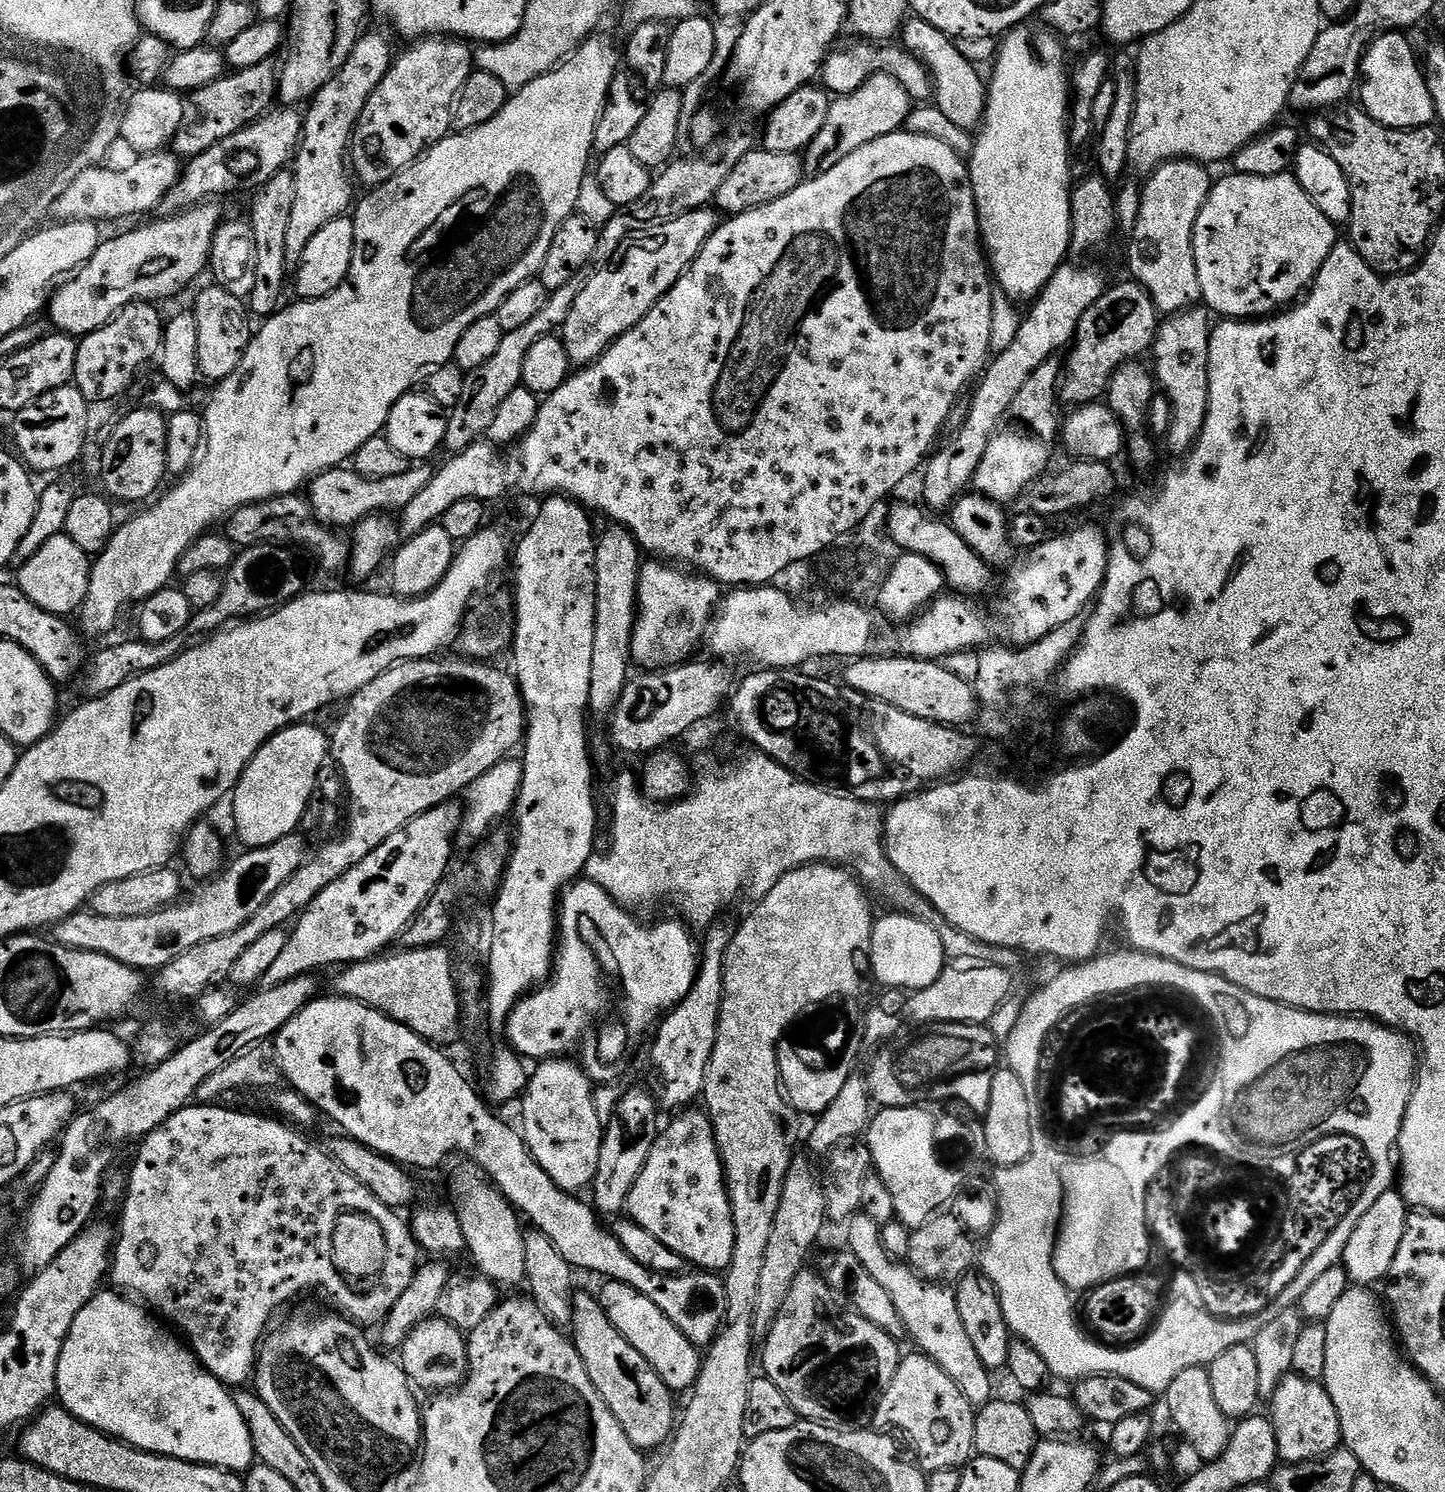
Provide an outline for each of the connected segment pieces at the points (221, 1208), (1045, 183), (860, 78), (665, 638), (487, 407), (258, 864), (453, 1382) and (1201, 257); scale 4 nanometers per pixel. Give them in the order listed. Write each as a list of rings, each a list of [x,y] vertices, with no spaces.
[[[189,1106],[189,1107],[186,1107],[186,1108],[183,1108],[183,1109],[182,1109],[182,1110],[178,1110],[178,1111],[177,1111],[177,1112],[176,1112],[176,1113],[175,1113],[175,1114],[173,1114],[173,1115],[172,1115],[172,1116],[171,1116],[171,1117],[170,1117],[170,1118],[169,1118],[169,1119],[168,1119],[168,1120],[167,1120],[167,1121],[166,1121],[166,1122],[162,1122],[162,1126],[158,1126],[158,1130],[154,1130],[154,1131],[153,1131],[153,1132],[151,1132],[151,1133],[150,1133],[150,1135],[149,1135],[149,1136],[145,1136],[145,1137],[144,1137],[144,1139],[143,1139],[143,1140],[141,1140],[141,1141],[139,1141],[139,1144],[138,1144],[138,1147],[137,1147],[137,1148],[140,1148],[140,1149],[138,1149],[138,1150],[137,1150],[137,1152],[136,1152],[136,1165],[134,1165],[134,1166],[133,1166],[133,1168],[132,1168],[132,1176],[131,1176],[131,1172],[130,1172],[130,1175],[129,1175],[129,1176],[128,1176],[128,1177],[127,1177],[127,1180],[126,1180],[126,1191],[125,1191],[125,1193],[124,1193],[124,1198],[123,1198],[123,1201],[122,1201],[122,1207],[124,1207],[124,1209],[122,1209],[122,1210],[121,1210],[121,1212],[120,1212],[120,1228],[119,1228],[119,1224],[118,1224],[118,1231],[117,1231],[117,1232],[116,1232],[116,1233],[115,1233],[115,1236],[114,1236],[114,1255],[113,1255],[113,1257],[112,1257],[112,1259],[111,1259],[111,1261],[110,1261],[110,1280],[113,1280],[113,1282],[114,1282],[114,1283],[116,1283],[116,1284],[117,1284],[117,1285],[116,1285],[116,1284],[113,1284],[113,1285],[115,1285],[115,1287],[116,1287],[116,1288],[117,1288],[117,1289],[120,1289],[120,1290],[123,1290],[123,1291],[124,1291],[124,1292],[125,1292],[125,1293],[128,1293],[128,1294],[131,1294],[131,1295],[132,1295],[132,1296],[133,1296],[133,1297],[136,1297],[136,1298],[139,1298],[139,1299],[140,1299],[140,1300],[141,1300],[141,1301],[143,1301],[143,1303],[144,1303],[144,1304],[145,1304],[145,1305],[147,1305],[147,1307],[148,1307],[148,1308],[149,1308],[149,1309],[152,1309],[152,1310],[155,1310],[155,1311],[156,1311],[156,1312],[157,1312],[157,1313],[159,1313],[159,1315],[160,1315],[160,1316],[161,1316],[161,1317],[163,1317],[163,1319],[164,1319],[164,1320],[165,1320],[165,1321],[167,1321],[167,1323],[168,1323],[168,1324],[169,1324],[169,1325],[172,1325],[172,1324],[177,1324],[177,1326],[178,1326],[178,1327],[180,1327],[180,1328],[181,1328],[181,1330],[182,1330],[182,1331],[184,1331],[184,1336],[185,1336],[185,1337],[184,1337],[184,1336],[183,1336],[183,1339],[184,1339],[184,1340],[185,1340],[185,1341],[187,1341],[187,1343],[188,1343],[188,1344],[189,1344],[189,1345],[190,1345],[190,1347],[191,1347],[191,1349],[192,1349],[192,1351],[193,1351],[193,1352],[195,1352],[195,1354],[196,1354],[196,1359],[197,1359],[197,1360],[199,1360],[199,1361],[200,1361],[200,1363],[201,1363],[201,1364],[203,1364],[203,1365],[204,1365],[204,1369],[205,1369],[205,1370],[206,1370],[206,1371],[208,1371],[208,1372],[209,1372],[209,1374],[210,1374],[210,1375],[211,1375],[211,1376],[213,1376],[213,1377],[214,1377],[214,1378],[218,1378],[218,1379],[219,1379],[219,1380],[220,1380],[220,1381],[221,1381],[221,1382],[222,1382],[222,1383],[224,1383],[224,1384],[225,1384],[225,1386],[233,1386],[233,1385],[232,1385],[232,1384],[240,1384],[240,1385],[236,1385],[236,1386],[244,1386],[244,1385],[247,1385],[247,1384],[244,1384],[244,1383],[246,1383],[246,1382],[247,1382],[247,1380],[248,1380],[248,1383],[249,1383],[249,1381],[251,1381],[251,1380],[252,1380],[252,1379],[253,1379],[253,1377],[255,1377],[255,1374],[256,1374],[256,1357],[257,1357],[257,1355],[258,1355],[258,1353],[259,1353],[259,1350],[260,1350],[260,1345],[261,1345],[261,1343],[262,1343],[262,1341],[263,1341],[263,1339],[264,1339],[264,1337],[265,1337],[265,1335],[266,1335],[266,1333],[267,1333],[267,1332],[268,1332],[268,1331],[269,1331],[269,1328],[270,1328],[270,1325],[268,1325],[268,1323],[270,1323],[270,1322],[271,1322],[271,1320],[272,1320],[272,1315],[274,1315],[274,1314],[275,1314],[275,1312],[276,1312],[276,1311],[278,1311],[278,1310],[279,1310],[279,1308],[280,1308],[280,1307],[282,1307],[282,1306],[283,1306],[283,1304],[288,1304],[288,1303],[290,1303],[290,1302],[291,1302],[291,1300],[296,1300],[296,1299],[298,1299],[298,1298],[299,1298],[299,1296],[300,1296],[300,1295],[302,1295],[302,1294],[303,1294],[303,1292],[308,1292],[308,1291],[310,1291],[310,1290],[311,1290],[311,1288],[317,1288],[317,1290],[318,1290],[318,1291],[320,1291],[320,1292],[321,1292],[321,1294],[322,1294],[322,1295],[324,1295],[324,1296],[329,1296],[329,1298],[330,1298],[330,1299],[332,1299],[332,1304],[333,1304],[333,1306],[334,1306],[334,1307],[336,1307],[336,1308],[333,1308],[333,1309],[335,1309],[335,1311],[336,1311],[336,1312],[337,1312],[337,1313],[340,1313],[340,1314],[343,1314],[343,1315],[345,1315],[345,1316],[347,1316],[347,1317],[348,1317],[348,1319],[349,1319],[349,1320],[351,1320],[351,1321],[353,1321],[353,1322],[355,1322],[355,1323],[357,1323],[357,1324],[359,1324],[359,1325],[361,1325],[361,1326],[369,1326],[369,1325],[368,1325],[368,1324],[375,1324],[375,1326],[376,1326],[376,1325],[379,1325],[379,1324],[380,1324],[380,1323],[381,1323],[381,1322],[382,1322],[382,1321],[383,1321],[383,1320],[385,1320],[385,1318],[387,1318],[387,1315],[388,1315],[388,1314],[390,1314],[390,1312],[391,1312],[391,1308],[392,1308],[392,1307],[394,1307],[394,1306],[395,1306],[395,1305],[396,1305],[396,1303],[397,1303],[397,1302],[398,1302],[398,1298],[402,1298],[402,1294],[406,1294],[406,1286],[410,1286],[410,1282],[411,1282],[411,1281],[412,1281],[412,1279],[414,1279],[414,1278],[415,1278],[415,1277],[416,1277],[416,1269],[417,1269],[417,1267],[418,1267],[418,1259],[417,1259],[417,1260],[416,1260],[416,1252],[417,1252],[417,1253],[418,1253],[418,1245],[417,1245],[417,1242],[416,1242],[416,1240],[415,1240],[415,1238],[414,1238],[414,1237],[412,1237],[412,1234],[411,1234],[411,1231],[410,1231],[410,1228],[409,1228],[409,1225],[408,1225],[408,1224],[407,1224],[407,1223],[406,1223],[406,1220],[405,1220],[405,1217],[404,1217],[404,1220],[403,1220],[403,1218],[402,1218],[402,1217],[400,1217],[400,1216],[403,1216],[403,1215],[401,1215],[401,1213],[400,1213],[400,1212],[399,1212],[399,1211],[396,1211],[396,1210],[393,1210],[393,1209],[391,1209],[391,1208],[387,1208],[387,1206],[385,1206],[385,1205],[384,1205],[384,1204],[383,1204],[383,1203],[382,1203],[382,1202],[378,1202],[378,1198],[374,1198],[374,1194],[370,1194],[370,1190],[366,1190],[366,1186],[362,1186],[362,1182],[358,1182],[358,1178],[354,1178],[354,1174],[350,1174],[350,1173],[349,1173],[349,1172],[347,1172],[347,1171],[346,1171],[346,1169],[344,1169],[344,1167],[343,1167],[343,1166],[341,1166],[341,1165],[340,1165],[340,1164],[339,1164],[339,1163],[338,1163],[338,1162],[337,1162],[337,1161],[336,1161],[336,1160],[335,1160],[335,1159],[334,1159],[334,1158],[333,1158],[333,1157],[332,1157],[332,1156],[329,1156],[329,1155],[328,1155],[328,1153],[327,1153],[327,1151],[325,1151],[325,1149],[324,1149],[324,1148],[323,1148],[323,1147],[321,1147],[321,1145],[320,1145],[320,1148],[319,1148],[319,1146],[318,1146],[318,1145],[316,1145],[316,1144],[311,1144],[311,1142],[310,1142],[310,1141],[308,1141],[308,1140],[307,1140],[307,1138],[306,1138],[306,1137],[304,1137],[304,1136],[299,1136],[299,1134],[298,1134],[298,1133],[296,1133],[296,1132],[291,1132],[291,1130],[290,1130],[290,1129],[292,1129],[292,1128],[291,1128],[291,1127],[289,1127],[289,1125],[288,1125],[288,1124],[287,1124],[287,1123],[284,1123],[284,1122],[281,1122],[281,1121],[280,1121],[280,1120],[279,1120],[279,1119],[276,1119],[276,1120],[277,1120],[277,1121],[276,1121],[276,1120],[271,1120],[271,1118],[270,1118],[270,1117],[268,1117],[268,1116],[251,1116],[251,1114],[250,1114],[250,1113],[248,1113],[248,1112],[235,1112],[235,1110],[234,1110],[234,1109],[232,1109],[232,1108],[218,1108],[218,1107],[219,1107],[219,1106]]]
[[[1021,26],[1012,29],[1003,37],[999,45],[999,51],[994,59],[996,69],[992,72],[992,80],[987,85],[988,105],[984,111],[982,127],[975,133],[975,148],[971,152],[967,161],[968,172],[972,175],[972,189],[976,199],[976,216],[980,220],[980,238],[983,247],[986,249],[986,259],[990,265],[990,271],[1002,291],[1013,302],[1020,300],[1035,301],[1040,292],[1048,285],[1050,278],[1058,271],[1060,265],[1065,263],[1069,255],[1072,242],[1072,219],[1070,210],[1072,209],[1072,190],[1074,179],[1072,180],[1072,159],[1073,153],[1070,151],[1070,68],[1064,61],[1064,48],[1061,37],[1057,36],[1051,28],[1039,26],[1040,28],[1028,28],[1032,26]]]
[[[876,42],[852,43],[856,44],[850,45],[849,48],[837,47],[835,50],[829,51],[828,56],[824,59],[822,84],[829,93],[845,96],[861,88],[872,76],[886,72],[888,75],[898,78],[898,82],[902,82],[902,90],[906,90],[906,94],[910,94],[913,102],[933,99],[934,85],[932,75],[928,73],[928,67],[909,55],[903,47],[881,46]]]
[[[656,558],[649,559],[640,570],[632,660],[640,663],[644,670],[663,670],[685,663],[691,657],[688,655],[705,639],[721,600],[721,585],[709,576],[693,574]]]
[[[575,283],[567,284],[551,293],[542,306],[542,311],[531,320],[524,323],[518,330],[505,332],[502,343],[484,365],[478,366],[478,370],[470,370],[464,377],[462,386],[462,398],[447,413],[448,425],[444,435],[443,447],[449,448],[452,454],[466,450],[466,446],[474,446],[474,442],[485,439],[490,430],[490,422],[498,414],[502,402],[510,398],[510,394],[516,388],[521,387],[522,366],[526,362],[526,353],[531,350],[542,338],[553,335],[557,330],[563,329],[566,318],[570,318],[570,310],[574,310],[574,298],[578,288]]]
[[[291,835],[270,846],[241,851],[232,868],[225,867],[211,882],[197,887],[200,889],[196,892],[196,900],[185,899],[142,918],[102,918],[90,910],[81,910],[59,920],[51,929],[51,939],[74,950],[106,954],[106,958],[114,958],[137,970],[162,969],[178,958],[178,954],[190,950],[190,946],[230,934],[256,914],[270,895],[299,868],[299,863],[294,862],[294,841]]]
[[[439,1318],[424,1319],[423,1322],[421,1322],[420,1325],[417,1326],[416,1329],[410,1333],[410,1335],[408,1335],[406,1342],[400,1345],[398,1349],[398,1363],[400,1367],[403,1368],[404,1372],[408,1375],[408,1379],[412,1381],[413,1385],[415,1385],[417,1389],[425,1388],[425,1390],[428,1391],[428,1394],[439,1394],[445,1390],[458,1388],[468,1377],[468,1342],[465,1333],[458,1331],[453,1324],[446,1322],[445,1320]]]
[[[1288,172],[1277,176],[1231,175],[1213,183],[1206,206],[1202,214],[1198,214],[1198,222],[1194,226],[1198,286],[1207,311],[1212,314],[1217,312],[1217,317],[1233,320],[1264,318],[1273,310],[1291,305],[1319,277],[1326,258],[1330,258],[1336,249],[1337,225],[1326,218],[1314,202],[1310,202],[1310,194],[1302,190],[1295,175]]]

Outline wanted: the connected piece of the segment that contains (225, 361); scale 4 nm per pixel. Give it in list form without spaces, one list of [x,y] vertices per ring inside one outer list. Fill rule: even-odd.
[[[223,290],[204,292],[191,309],[198,322],[198,366],[203,379],[219,382],[234,374],[246,354],[254,335],[254,320],[241,297]]]

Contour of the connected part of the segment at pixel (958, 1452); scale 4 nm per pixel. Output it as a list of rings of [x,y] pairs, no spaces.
[[[905,1355],[901,1359],[898,1374],[894,1374],[894,1382],[886,1386],[882,1398],[876,1401],[875,1423],[885,1424],[880,1425],[885,1429],[897,1428],[910,1439],[916,1440],[924,1455],[922,1468],[925,1473],[947,1468],[963,1469],[972,1459],[976,1446],[974,1405],[964,1397],[962,1390],[958,1390],[954,1378],[950,1378],[942,1366],[935,1364],[926,1355],[915,1355]]]

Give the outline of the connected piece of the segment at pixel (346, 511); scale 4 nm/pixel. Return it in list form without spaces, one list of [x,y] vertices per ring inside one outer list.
[[[348,466],[331,468],[329,472],[322,472],[311,481],[306,499],[312,506],[312,513],[321,524],[329,525],[336,530],[348,530],[367,516],[396,514],[410,506],[413,498],[425,488],[426,482],[430,482],[432,477],[433,469],[424,467],[428,466],[410,466],[397,477],[377,480],[364,479]]]

